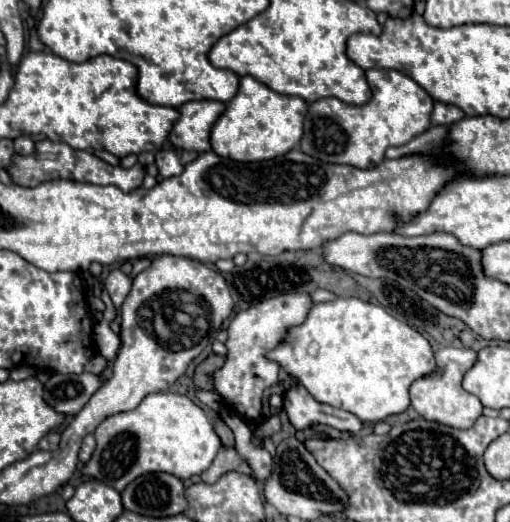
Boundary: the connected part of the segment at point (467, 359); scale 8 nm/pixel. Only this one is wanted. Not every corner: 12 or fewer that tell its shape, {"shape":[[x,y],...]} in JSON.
{"shape":[[439,347],[437,371],[413,381],[427,421],[469,429],[483,405],[461,387],[477,351]]}

